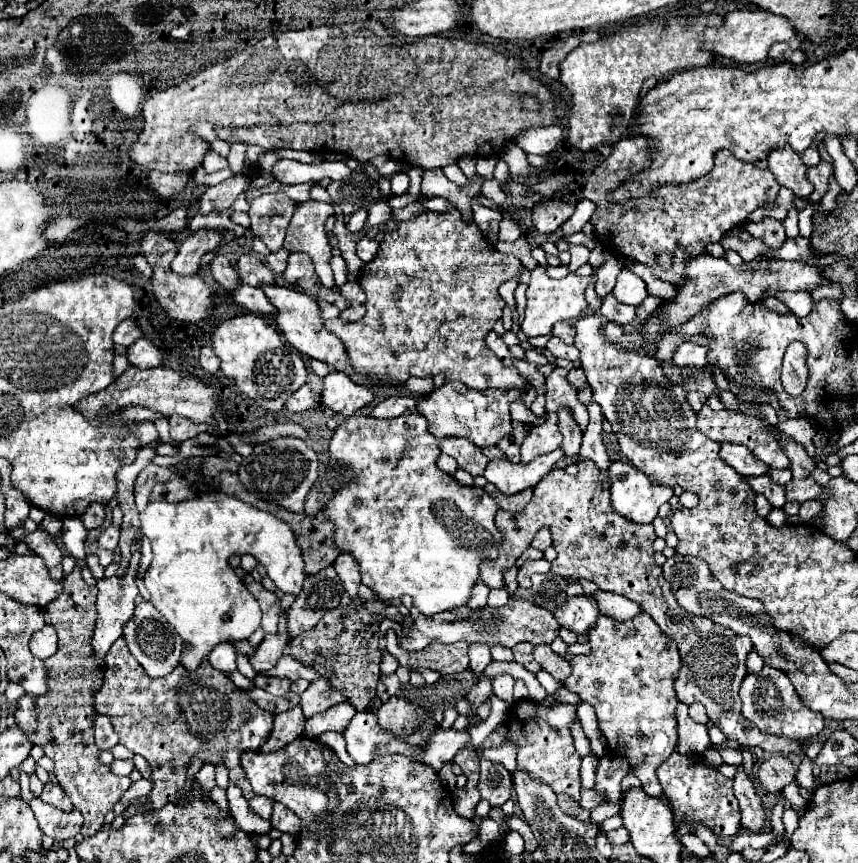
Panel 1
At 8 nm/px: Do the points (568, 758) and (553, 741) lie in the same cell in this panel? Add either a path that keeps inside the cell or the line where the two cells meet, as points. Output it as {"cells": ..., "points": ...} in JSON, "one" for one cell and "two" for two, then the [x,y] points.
{"cells":"one","points":[[557,752]]}

